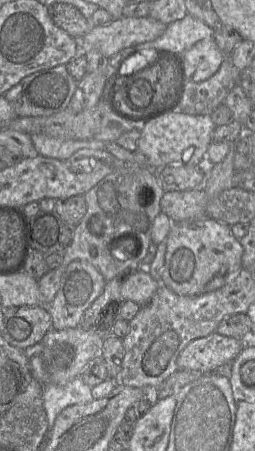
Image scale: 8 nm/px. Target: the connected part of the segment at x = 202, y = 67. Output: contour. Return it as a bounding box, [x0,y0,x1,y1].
[182,39,225,83]

